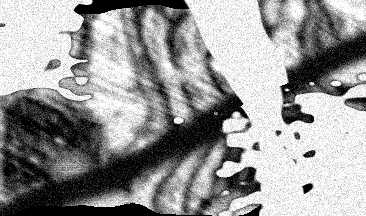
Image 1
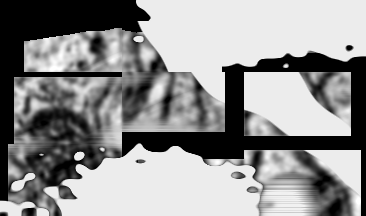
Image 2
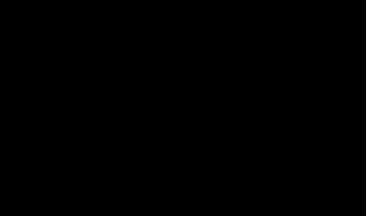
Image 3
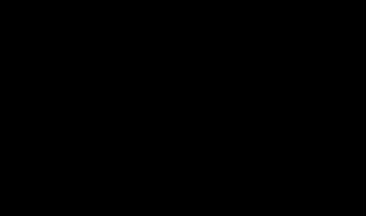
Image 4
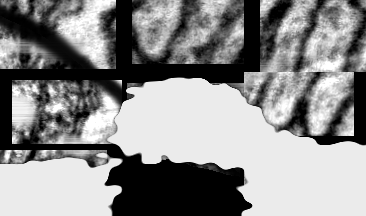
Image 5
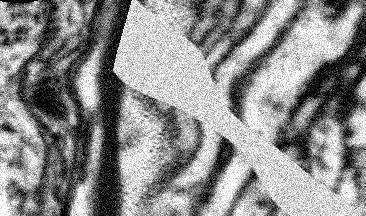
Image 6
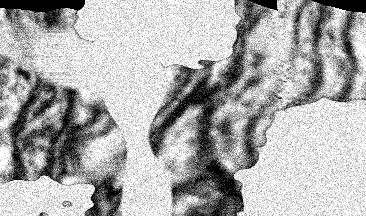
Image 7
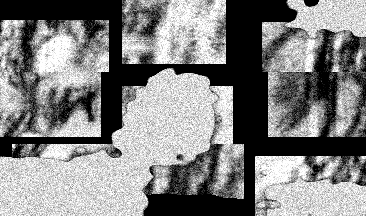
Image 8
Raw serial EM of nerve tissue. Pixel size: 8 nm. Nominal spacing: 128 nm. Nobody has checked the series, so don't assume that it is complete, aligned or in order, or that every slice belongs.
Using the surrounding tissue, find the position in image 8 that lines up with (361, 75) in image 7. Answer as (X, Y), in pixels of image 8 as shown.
(281, 64)

